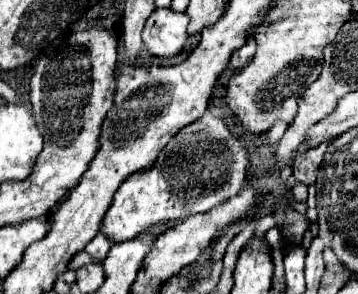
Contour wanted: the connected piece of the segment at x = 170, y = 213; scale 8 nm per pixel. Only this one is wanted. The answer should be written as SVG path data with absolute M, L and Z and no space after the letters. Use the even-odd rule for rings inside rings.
M206 112L204 116L200 116L196 122L184 126L160 152L158 160L154 162L154 166L148 170L140 170L136 174L132 174L114 194L114 202L108 208L102 228L100 232L112 242L126 242L136 238L138 234L146 232L152 224L162 222L162 220L184 220L188 218L188 214L200 214L210 210L212 206L218 206L220 202L226 202L228 198L236 196L240 192L240 188L246 182L246 164L248 164L248 152L246 148L240 144L238 138L234 138L228 130L228 126L218 120L212 118L210 112Z

